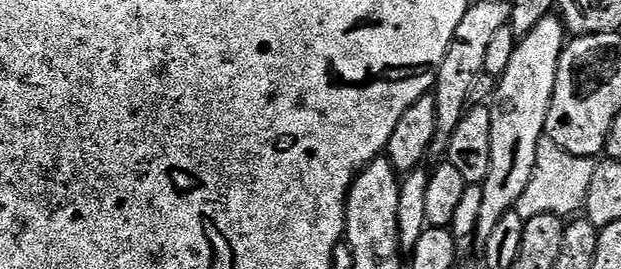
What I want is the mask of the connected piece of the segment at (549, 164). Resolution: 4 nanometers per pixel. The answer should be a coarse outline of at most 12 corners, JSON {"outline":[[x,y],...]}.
{"outline":[[548,137],[537,145],[531,181],[515,204],[524,220],[576,216],[593,159]]}

